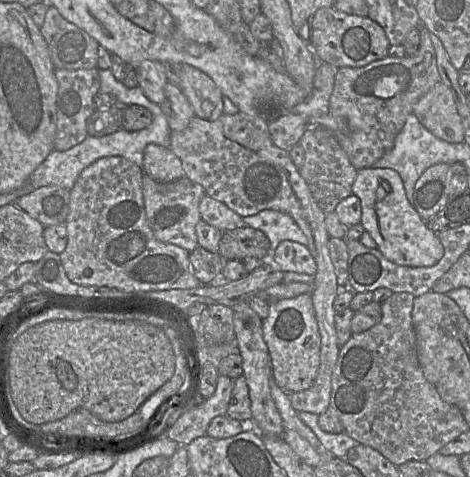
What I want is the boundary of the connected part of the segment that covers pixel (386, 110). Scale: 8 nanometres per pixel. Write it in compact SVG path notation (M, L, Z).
M423 25L419 31L420 46L414 56L387 56L364 67L338 68L329 102L329 114L345 121L348 132L336 132L335 136L357 170L372 168L393 148L407 117L413 113L414 105L441 81L431 32Z

